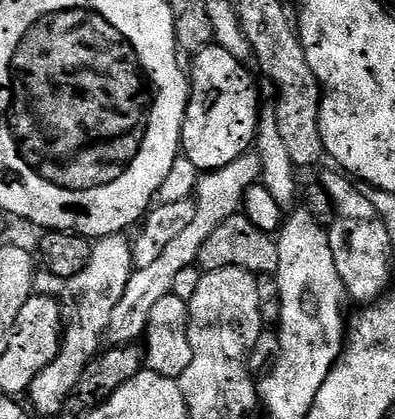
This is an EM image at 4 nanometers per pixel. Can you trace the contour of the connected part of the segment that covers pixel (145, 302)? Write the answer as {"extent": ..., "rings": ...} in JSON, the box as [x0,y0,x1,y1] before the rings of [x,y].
{"extent":[106,154,260,346],"rings":[[[245,154],[236,159],[233,164],[225,168],[219,168],[216,172],[205,172],[196,181],[196,191],[194,199],[196,202],[196,213],[194,222],[182,230],[182,234],[177,234],[166,250],[145,268],[136,268],[126,286],[125,293],[122,294],[121,301],[114,307],[111,324],[106,333],[106,340],[109,345],[123,346],[136,341],[147,333],[150,322],[150,310],[161,298],[172,295],[174,286],[174,274],[178,270],[186,270],[196,264],[198,250],[202,248],[202,242],[214,232],[214,230],[231,216],[237,215],[241,211],[244,203],[245,192],[253,184],[260,180],[260,157],[255,154]]]}

